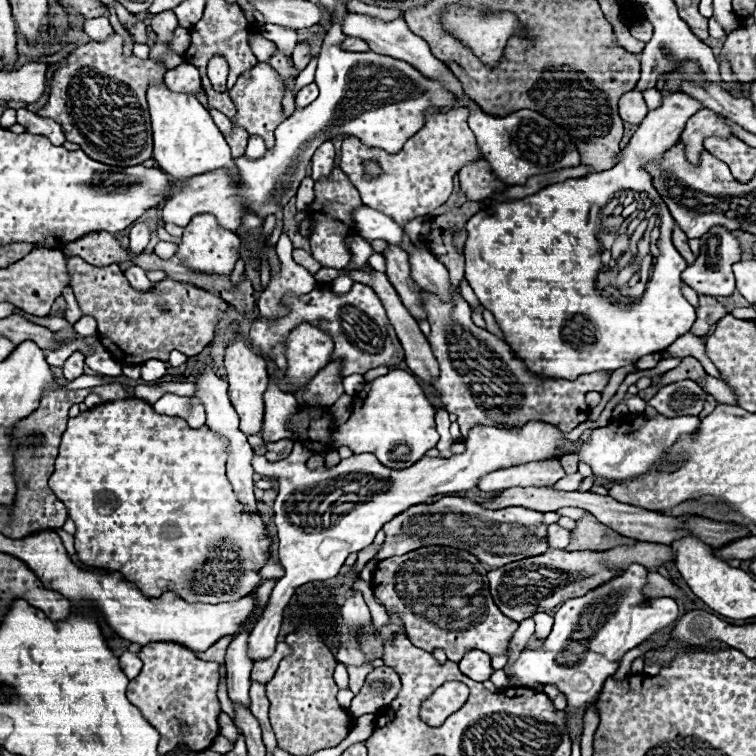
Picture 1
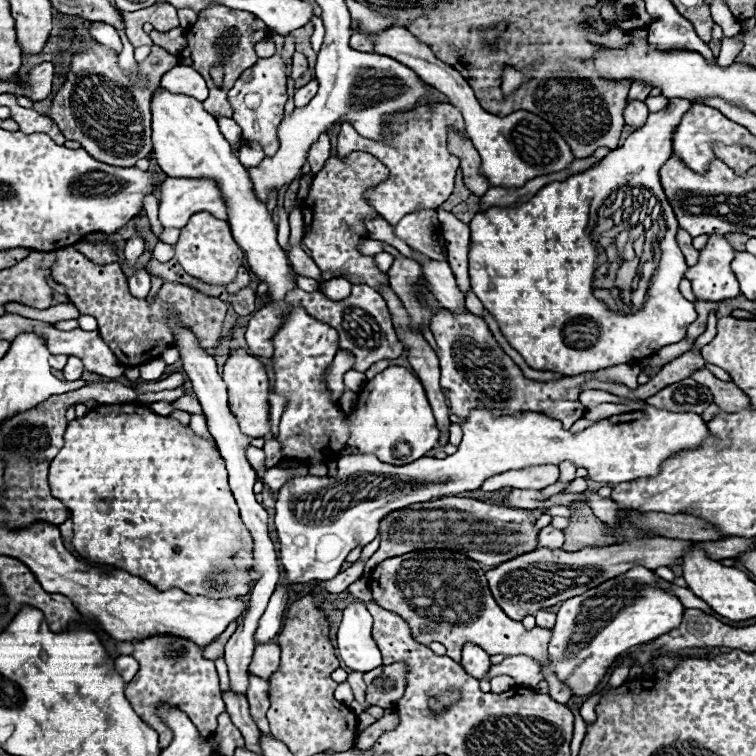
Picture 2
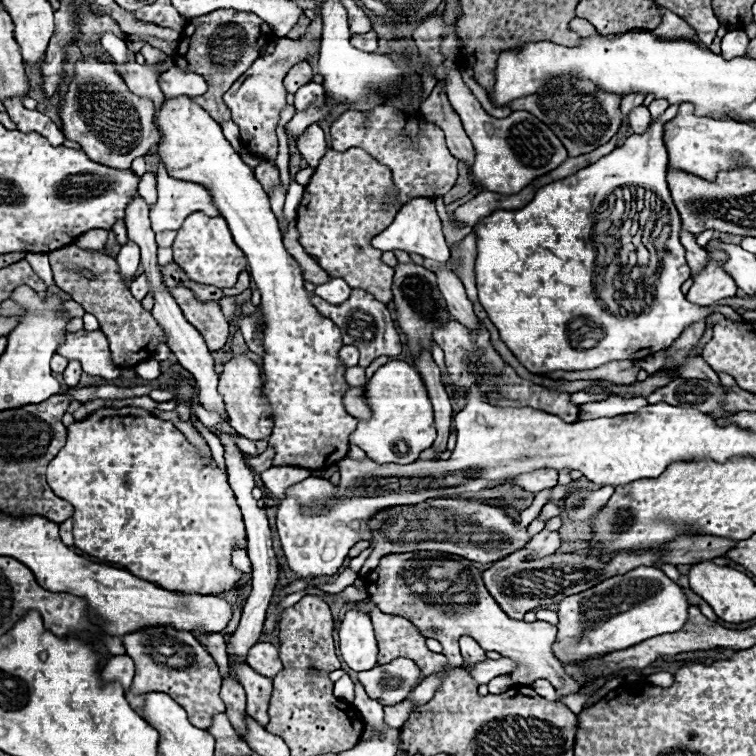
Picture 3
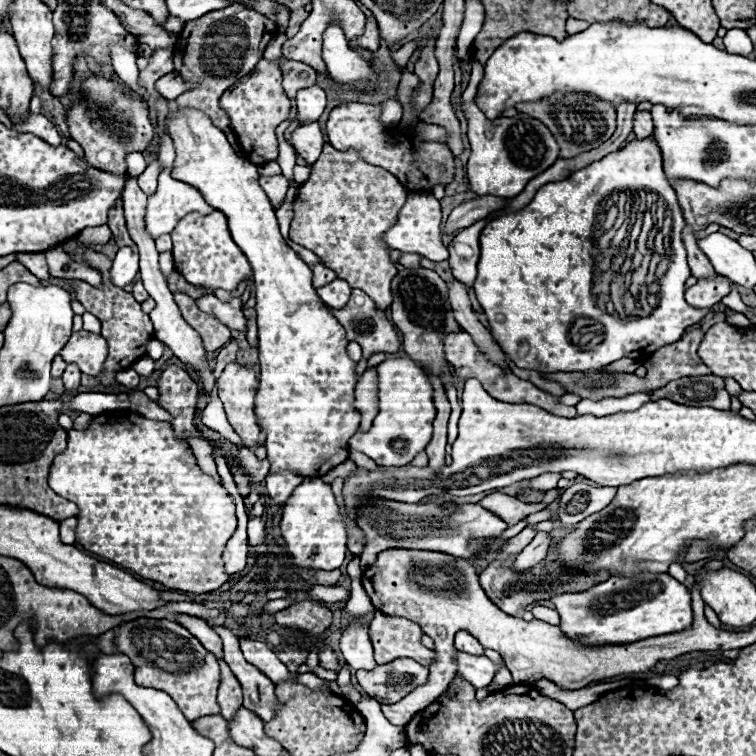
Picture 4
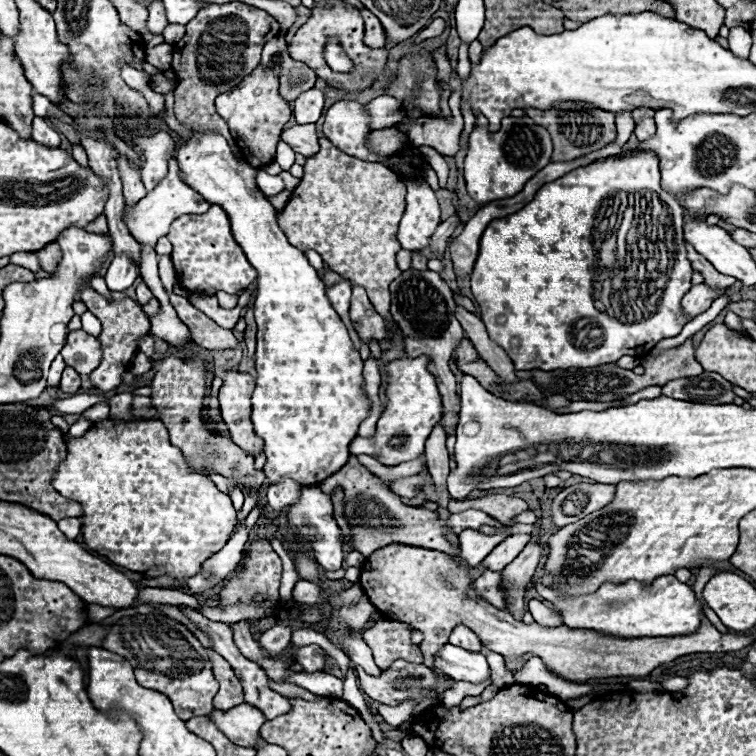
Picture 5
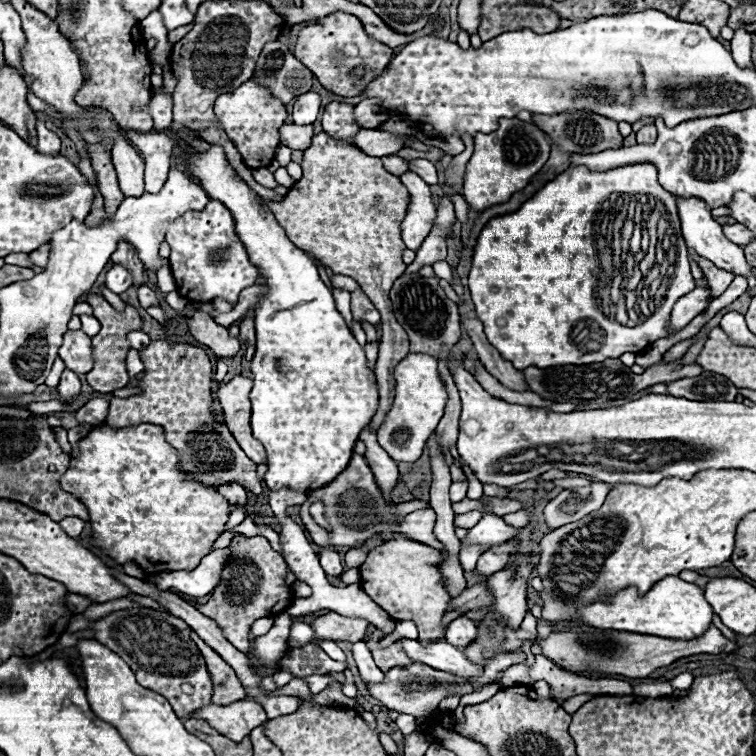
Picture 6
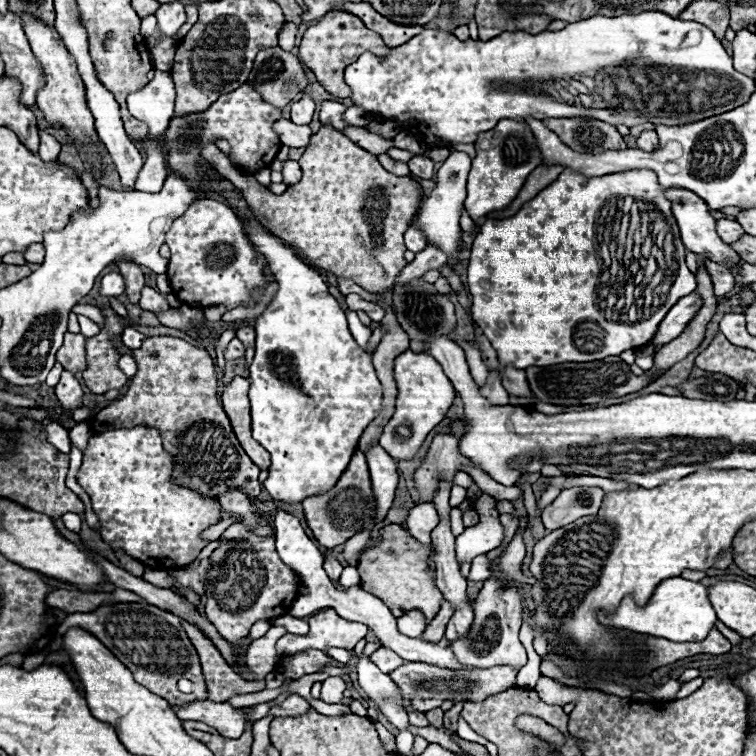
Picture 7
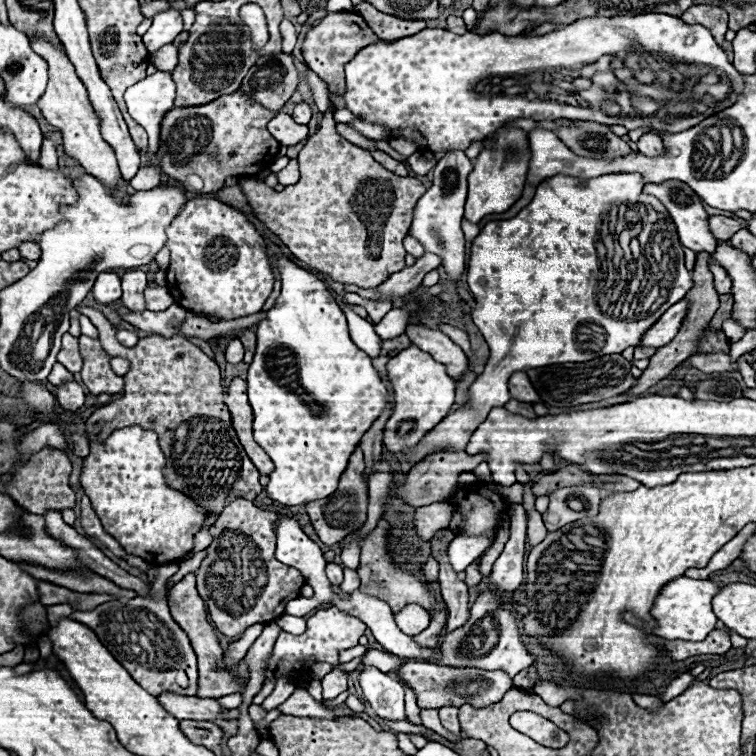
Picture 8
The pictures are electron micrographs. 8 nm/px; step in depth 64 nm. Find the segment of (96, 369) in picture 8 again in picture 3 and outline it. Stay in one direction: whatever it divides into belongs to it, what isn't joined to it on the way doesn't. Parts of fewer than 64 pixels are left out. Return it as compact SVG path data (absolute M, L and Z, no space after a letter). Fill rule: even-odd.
M70 244L66 248L58 248L58 250L50 252L50 264L52 264L52 272L54 272L54 282L64 292L68 292L72 296L72 300L82 304L82 308L86 312L90 312L98 318L100 330L106 334L106 338L110 342L114 366L118 366L122 370L132 368L134 364L150 358L152 350L144 350L148 344L164 342L162 328L158 328L152 314L146 312L138 300L132 298L130 290L118 276L118 266L116 266L114 258L110 258L98 250L82 250L76 244ZM76 266L88 268L96 278L94 280L82 278L76 272Z

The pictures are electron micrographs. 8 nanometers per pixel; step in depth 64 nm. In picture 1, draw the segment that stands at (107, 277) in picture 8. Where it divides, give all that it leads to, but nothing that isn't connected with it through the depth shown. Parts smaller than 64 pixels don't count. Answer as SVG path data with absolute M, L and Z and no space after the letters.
M136 224L134 228L132 228L132 240L130 240L130 252L132 254L140 254L144 248L146 248L146 244L150 242L150 228L146 226L146 224Z

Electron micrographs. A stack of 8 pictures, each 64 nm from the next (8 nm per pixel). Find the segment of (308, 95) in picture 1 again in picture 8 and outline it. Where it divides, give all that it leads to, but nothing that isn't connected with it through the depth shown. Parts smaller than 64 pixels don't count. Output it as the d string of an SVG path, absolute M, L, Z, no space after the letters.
M300 102L296 108L294 108L294 114L292 118L298 122L298 124L308 124L310 122L310 116L312 116L312 110L306 102Z

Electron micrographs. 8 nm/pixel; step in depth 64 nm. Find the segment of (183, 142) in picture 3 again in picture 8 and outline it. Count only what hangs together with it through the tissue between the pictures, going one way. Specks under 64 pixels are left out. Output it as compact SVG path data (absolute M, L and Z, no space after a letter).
M272 256L280 270L282 294L256 328L258 346L246 384L254 410L254 438L276 466L274 474L270 474L266 494L284 506L296 506L326 498L336 491L350 454L372 422L384 412L388 390L374 370L372 358L350 340L346 316L326 284L286 256Z

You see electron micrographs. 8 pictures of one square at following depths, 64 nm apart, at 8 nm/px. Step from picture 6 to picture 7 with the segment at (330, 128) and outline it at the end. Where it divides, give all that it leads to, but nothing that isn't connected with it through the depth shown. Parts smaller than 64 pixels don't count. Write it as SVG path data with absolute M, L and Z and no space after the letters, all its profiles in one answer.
M324 100L324 102L322 102L322 108L320 108L320 122L322 122L322 124L330 124L330 126L334 126L334 128L338 128L338 130L346 128L348 124L342 120L342 112L344 112L344 110L346 110L346 108L344 108L342 104L332 102L332 100Z

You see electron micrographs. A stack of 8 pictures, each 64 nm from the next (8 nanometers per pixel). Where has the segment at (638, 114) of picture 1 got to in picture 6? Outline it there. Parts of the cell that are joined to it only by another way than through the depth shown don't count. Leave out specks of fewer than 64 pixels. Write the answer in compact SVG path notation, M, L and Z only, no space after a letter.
M644 126L636 132L636 138L638 138L638 144L654 144L656 140L656 126Z

